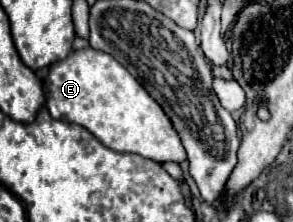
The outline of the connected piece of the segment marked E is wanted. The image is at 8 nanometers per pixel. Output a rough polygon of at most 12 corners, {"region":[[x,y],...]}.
{"region":[[107,52],[51,64],[53,118],[111,150],[185,160],[161,106]]}

